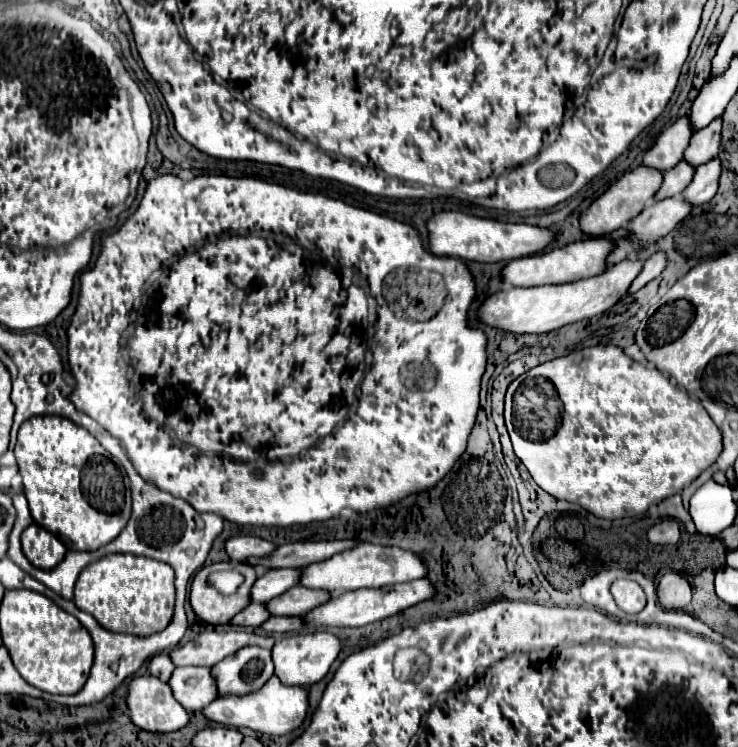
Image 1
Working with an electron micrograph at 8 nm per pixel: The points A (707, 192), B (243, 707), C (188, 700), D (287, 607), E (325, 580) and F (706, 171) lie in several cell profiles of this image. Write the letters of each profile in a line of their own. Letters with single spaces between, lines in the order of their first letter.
A F
B
C
D
E

